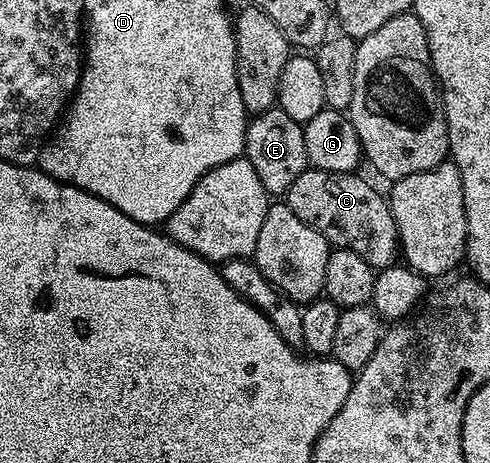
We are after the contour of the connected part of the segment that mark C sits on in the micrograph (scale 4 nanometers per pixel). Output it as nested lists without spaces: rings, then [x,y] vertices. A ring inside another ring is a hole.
[[[308,167],[285,193],[285,202],[297,217],[317,229],[334,248],[347,247],[376,269],[392,266],[400,258],[399,234],[390,202],[358,174],[335,174]]]

